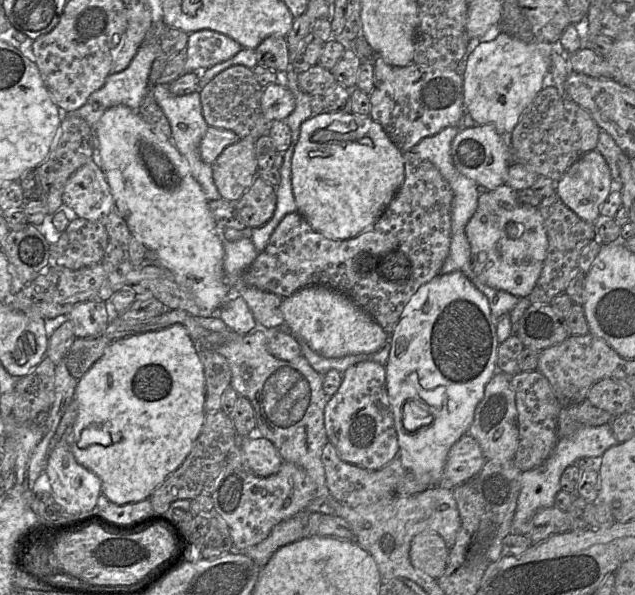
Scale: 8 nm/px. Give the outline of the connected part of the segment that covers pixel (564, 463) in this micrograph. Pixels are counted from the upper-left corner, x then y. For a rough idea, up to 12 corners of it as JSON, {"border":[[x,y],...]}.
{"border":[[610,424],[559,438],[542,465],[522,472],[510,534],[528,536],[554,506],[567,467],[618,443]]}

